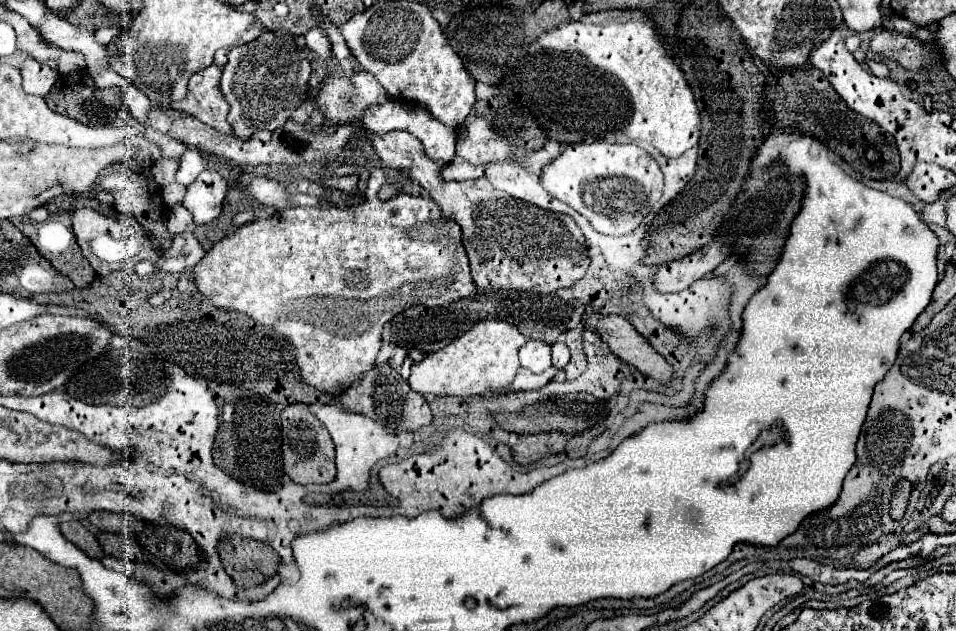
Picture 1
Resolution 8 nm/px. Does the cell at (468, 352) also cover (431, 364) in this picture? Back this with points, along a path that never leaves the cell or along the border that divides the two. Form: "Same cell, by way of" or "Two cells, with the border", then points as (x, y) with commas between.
Same cell, by way of (452, 367)

